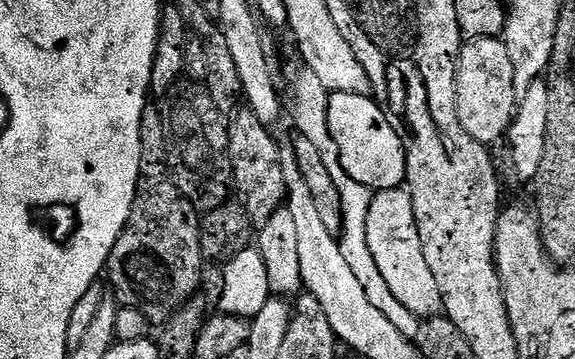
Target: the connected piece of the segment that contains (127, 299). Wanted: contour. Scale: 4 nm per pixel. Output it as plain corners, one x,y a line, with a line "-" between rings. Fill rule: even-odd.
154,105
145,106
142,113
142,125
140,126
140,176
136,186
134,205
130,209
128,223
122,229
118,241
108,258
106,279
112,282
111,294
116,296
117,304
121,308
130,307
141,311
148,319
149,324
167,324
172,314
179,309
187,299
201,290
200,274
206,267
203,257
201,234
201,212
196,206
176,188
176,180
172,178
166,162
166,141
162,129
162,117
160,107

